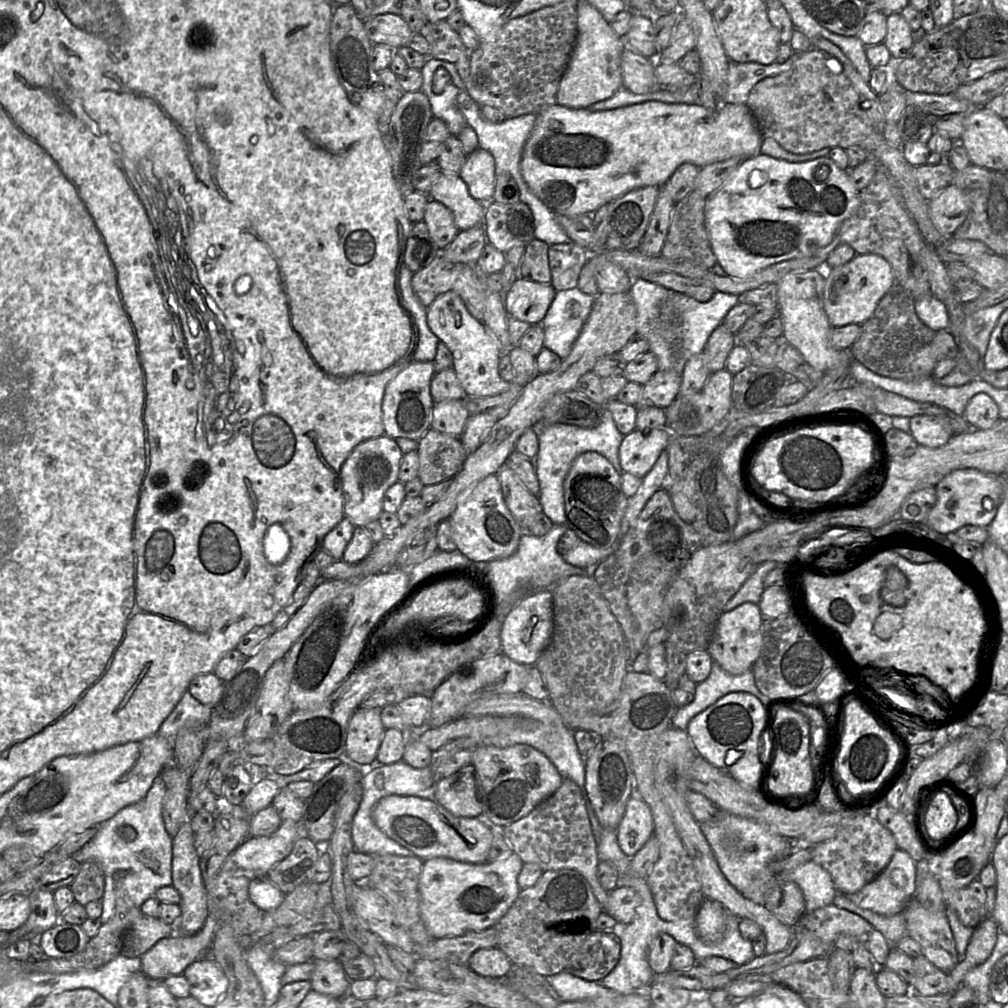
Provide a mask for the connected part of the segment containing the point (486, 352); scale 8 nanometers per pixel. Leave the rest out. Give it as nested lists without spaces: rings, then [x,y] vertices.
[[[454,291],[439,295],[427,308],[427,325],[448,347],[453,357],[453,369],[467,397],[489,397],[508,391],[512,383],[504,381],[498,371],[501,349],[486,326],[467,310]]]

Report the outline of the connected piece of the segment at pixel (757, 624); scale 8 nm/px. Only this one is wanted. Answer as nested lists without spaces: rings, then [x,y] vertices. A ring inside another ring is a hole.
[[[745,602],[728,612],[723,612],[717,620],[707,649],[712,660],[733,675],[751,670],[762,648],[762,621],[763,616],[758,604],[751,602]]]

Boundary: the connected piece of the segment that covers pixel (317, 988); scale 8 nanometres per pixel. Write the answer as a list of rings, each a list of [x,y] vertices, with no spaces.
[[[311,960],[314,971],[310,980],[312,990],[323,995],[343,997],[349,994],[351,981],[337,960]]]

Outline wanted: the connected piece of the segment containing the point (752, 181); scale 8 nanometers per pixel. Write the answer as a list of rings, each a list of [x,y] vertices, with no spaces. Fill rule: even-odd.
[[[757,153],[755,156],[743,159],[739,166],[730,174],[725,183],[714,193],[706,197],[705,224],[713,253],[726,275],[733,278],[747,278],[768,266],[783,261],[813,257],[818,250],[826,247],[832,241],[838,227],[844,220],[856,213],[859,205],[860,191],[853,184],[848,170],[840,169],[828,156],[805,162],[787,162]]]

